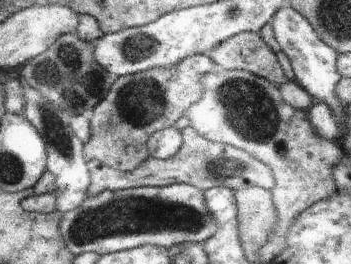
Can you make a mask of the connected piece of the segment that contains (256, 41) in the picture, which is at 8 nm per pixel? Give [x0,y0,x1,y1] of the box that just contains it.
[211,32,289,85]

